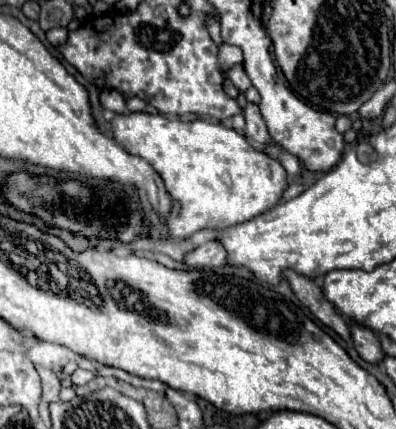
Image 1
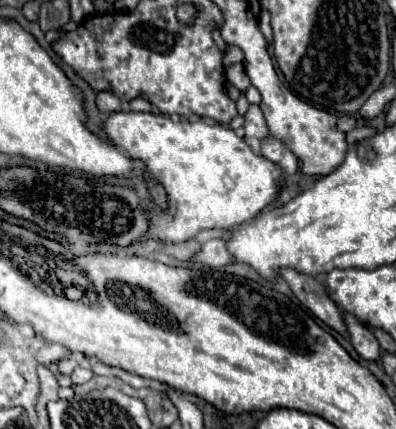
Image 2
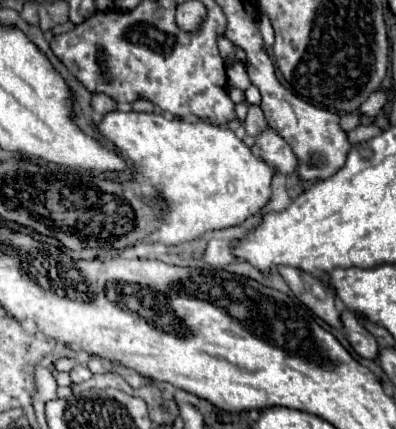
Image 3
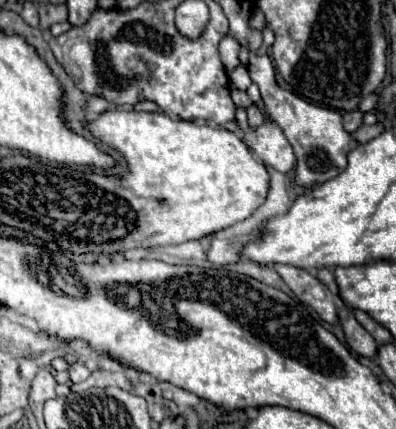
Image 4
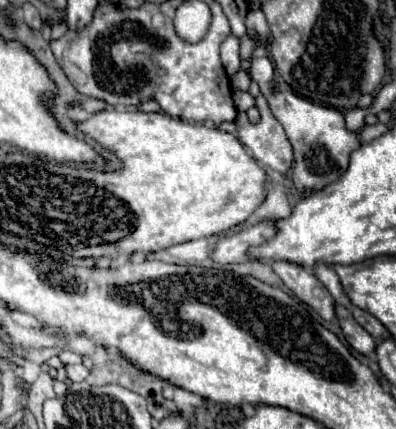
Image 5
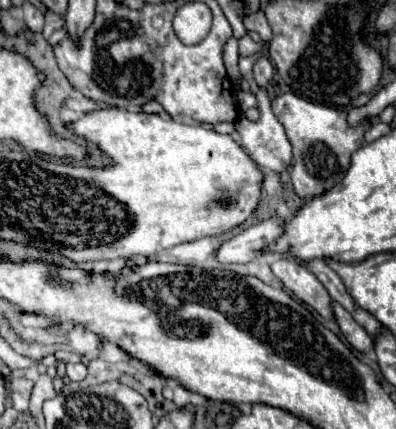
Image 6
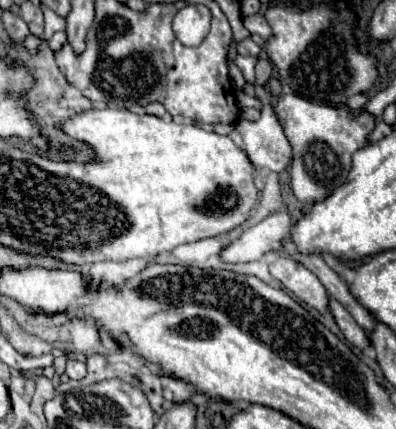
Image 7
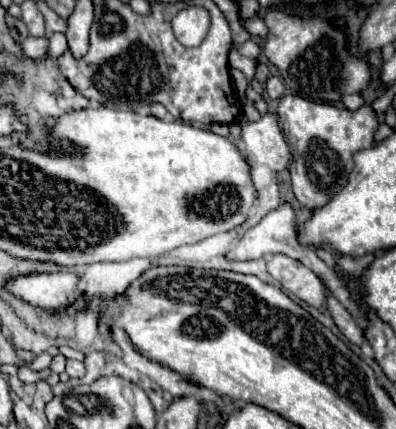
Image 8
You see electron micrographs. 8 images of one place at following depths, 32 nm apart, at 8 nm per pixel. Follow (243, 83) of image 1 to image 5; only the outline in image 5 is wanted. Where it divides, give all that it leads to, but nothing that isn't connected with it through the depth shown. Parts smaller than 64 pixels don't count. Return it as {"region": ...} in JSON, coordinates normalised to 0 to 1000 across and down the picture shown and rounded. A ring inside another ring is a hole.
{"region":[[[601,163],[601,168],[583,179],[583,200],[591,210],[626,212],[631,203],[631,177],[626,177],[616,163]]]}

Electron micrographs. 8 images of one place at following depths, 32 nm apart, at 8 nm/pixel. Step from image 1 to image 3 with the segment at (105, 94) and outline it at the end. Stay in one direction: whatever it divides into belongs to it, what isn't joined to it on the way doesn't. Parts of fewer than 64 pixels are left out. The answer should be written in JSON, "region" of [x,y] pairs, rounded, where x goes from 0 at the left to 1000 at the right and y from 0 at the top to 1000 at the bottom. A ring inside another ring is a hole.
{"region":[[[260,217],[240,219],[232,226],[232,249],[240,263],[263,268],[290,254],[293,247],[293,238]]]}

